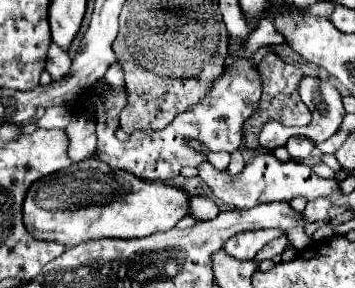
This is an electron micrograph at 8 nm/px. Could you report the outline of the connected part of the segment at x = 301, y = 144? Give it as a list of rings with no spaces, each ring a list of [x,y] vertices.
[[[294,136],[286,142],[286,150],[294,160],[304,160],[310,156],[310,152],[314,150],[314,144],[302,136]]]

